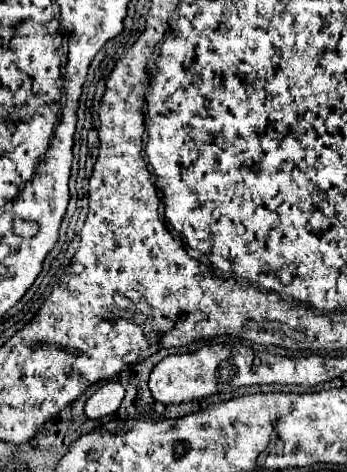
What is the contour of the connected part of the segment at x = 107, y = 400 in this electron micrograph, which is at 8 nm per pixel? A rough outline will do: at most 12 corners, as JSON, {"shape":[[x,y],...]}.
{"shape":[[112,381],[86,402],[86,416],[115,414],[125,389]]}

